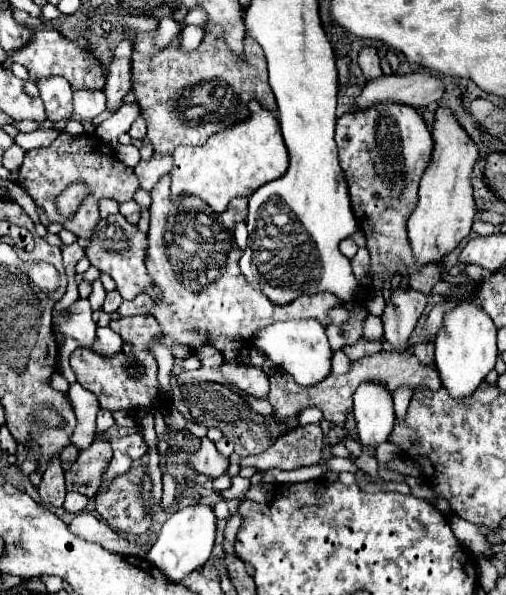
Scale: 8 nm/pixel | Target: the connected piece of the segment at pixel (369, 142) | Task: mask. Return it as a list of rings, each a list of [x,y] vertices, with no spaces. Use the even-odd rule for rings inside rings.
[[[397,103],[355,109],[337,119],[335,141],[339,147],[339,163],[349,185],[351,207],[355,211],[361,231],[367,237],[367,249],[371,253],[371,267],[364,287],[371,290],[383,289],[383,281],[391,276],[386,269],[392,269],[390,267],[394,265],[393,262],[387,264],[387,261],[402,263],[402,260],[397,258],[403,258],[405,265],[408,266],[411,288],[429,295],[433,285],[441,279],[439,265],[433,263],[429,267],[415,269],[405,229],[405,221],[417,207],[417,183],[425,167],[429,165],[433,153],[433,139],[423,117],[415,107]]]

